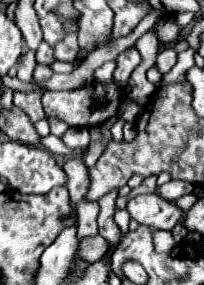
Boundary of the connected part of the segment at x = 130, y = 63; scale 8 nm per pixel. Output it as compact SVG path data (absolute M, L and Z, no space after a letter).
M135 46L127 48L127 50L117 58L117 70L115 70L115 74L113 74L115 80L119 80L119 84L125 86L127 80L129 80L129 76L131 76L131 72L139 66L139 62L141 62L141 54L137 52L137 48L135 48Z

